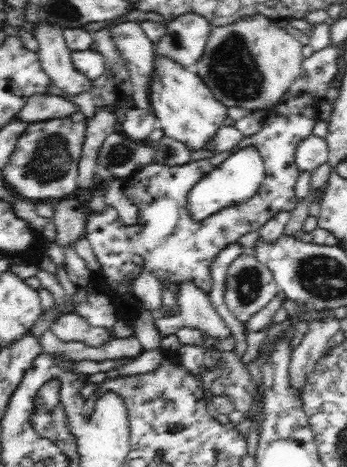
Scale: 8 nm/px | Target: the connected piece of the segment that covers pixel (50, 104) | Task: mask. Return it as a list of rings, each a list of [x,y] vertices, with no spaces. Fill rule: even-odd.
[[[35,94],[27,99],[24,109],[16,116],[30,124],[42,120],[63,118],[66,116],[76,115],[80,113],[80,109],[64,99],[64,97],[57,97],[51,94]]]

